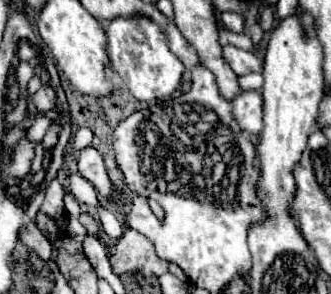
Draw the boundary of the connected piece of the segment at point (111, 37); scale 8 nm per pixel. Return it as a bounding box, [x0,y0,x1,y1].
[106,17,184,101]

